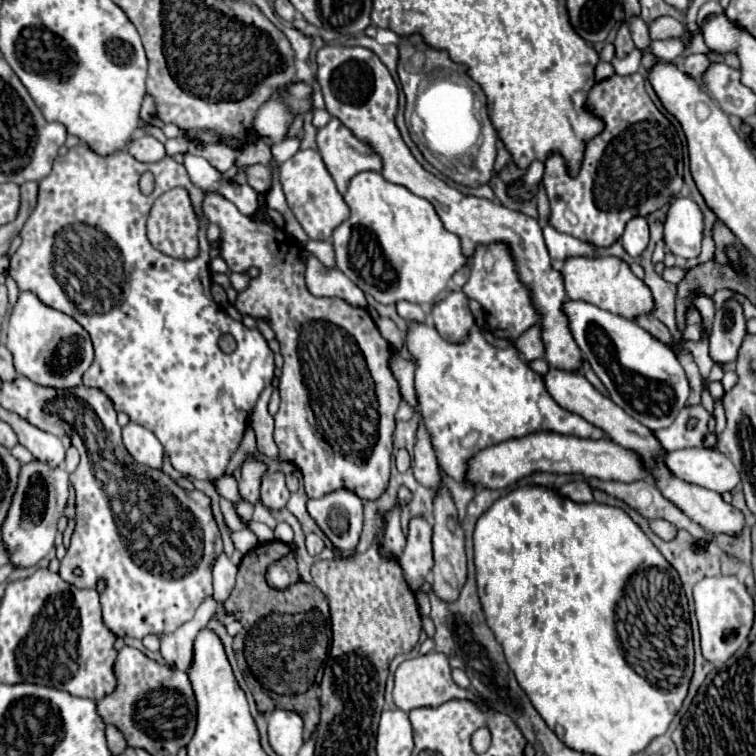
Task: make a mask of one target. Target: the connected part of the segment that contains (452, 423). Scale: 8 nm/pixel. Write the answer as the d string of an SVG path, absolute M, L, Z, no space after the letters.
M412 323L406 333L406 347L412 353L416 361L416 393L420 399L420 413L424 419L426 429L432 435L432 443L436 445L440 467L446 475L452 479L464 483L466 481L466 469L470 457L474 457L478 451L508 441L526 437L536 431L550 431L550 433L562 433L562 435L576 435L584 439L602 439L604 431L588 423L576 413L570 413L562 409L550 393L544 389L544 381L538 373L534 373L526 361L520 359L520 353L516 347L508 349L496 349L492 347L482 331L478 327L472 327L468 333L466 343L448 343L444 341L434 327L426 327L422 323Z

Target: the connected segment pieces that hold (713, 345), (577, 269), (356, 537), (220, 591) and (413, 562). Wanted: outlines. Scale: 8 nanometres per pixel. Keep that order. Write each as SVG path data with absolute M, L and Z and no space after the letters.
M728 299L714 317L710 333L710 355L718 365L734 361L742 339L746 335L746 319L742 305L736 299Z
M568 257L558 265L558 271L564 279L564 291L568 299L588 301L600 309L608 309L616 315L634 319L652 311L652 293L618 257Z
M348 489L332 491L320 499L308 499L308 515L334 545L334 553L348 559L356 553L362 533L362 501Z
M220 553L218 559L214 561L214 569L212 569L212 575L214 575L214 597L216 601L224 603L228 593L232 591L234 587L234 579L236 579L236 565L228 559L226 553Z
M412 517L406 535L406 547L398 559L406 583L412 591L424 585L428 571L432 569L432 525L424 517Z

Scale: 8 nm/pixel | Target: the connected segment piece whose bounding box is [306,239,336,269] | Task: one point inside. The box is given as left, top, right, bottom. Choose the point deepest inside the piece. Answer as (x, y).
(323, 250)

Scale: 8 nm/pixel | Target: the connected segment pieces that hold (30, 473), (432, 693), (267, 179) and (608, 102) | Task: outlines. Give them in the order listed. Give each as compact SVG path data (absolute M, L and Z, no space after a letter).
M30 461L20 467L18 485L12 495L8 515L2 523L2 543L10 553L10 565L32 567L54 547L56 523L64 513L68 499L68 473L62 467L50 467L42 461Z
M430 651L426 655L418 655L414 659L408 659L408 661L400 663L396 673L394 673L392 697L394 697L394 703L398 705L398 709L402 709L402 711L410 711L410 709L424 707L424 705L442 705L444 701L450 701L450 699L480 701L474 693L470 693L466 689L460 689L452 681L448 657L444 657L444 653L438 653L438 651Z
M252 165L252 167L244 167L244 169L238 169L238 167L232 167L232 177L236 173L244 171L248 175L248 185L254 187L258 193L270 193L272 189L272 169L268 165Z
M642 73L634 75L612 75L612 79L604 79L596 83L586 99L584 109L600 117L604 121L602 133L592 137L586 143L584 149L584 159L576 175L570 175L566 161L562 159L560 153L550 153L548 159L544 161L544 187L550 199L550 225L558 229L560 233L568 233L576 239L582 239L586 243L598 245L598 247L610 247L624 231L624 225L640 215L646 217L652 211L658 211L664 207L672 195L678 195L682 189L682 143L678 137L678 131L674 125L658 111L658 107L652 103L650 95L646 93L644 87L644 77Z

